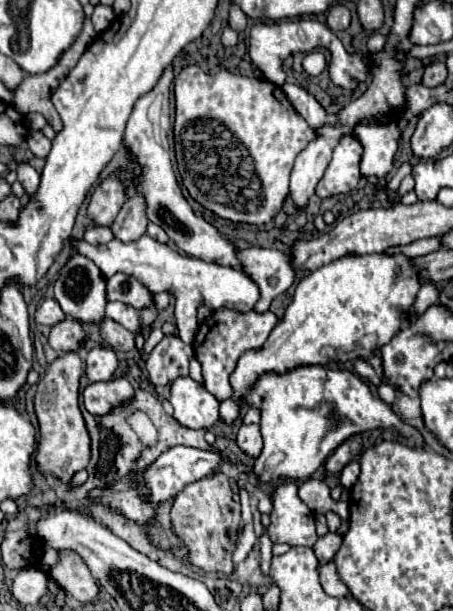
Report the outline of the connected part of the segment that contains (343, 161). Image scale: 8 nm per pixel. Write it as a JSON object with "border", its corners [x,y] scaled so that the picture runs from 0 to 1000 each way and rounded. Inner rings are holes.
{"border":[[[762,221],[757,227],[748,227],[735,247],[735,260],[700,306],[700,319],[717,326],[784,309],[797,293],[792,283],[797,254],[801,254],[801,241],[792,227],[784,227],[784,221]]]}

